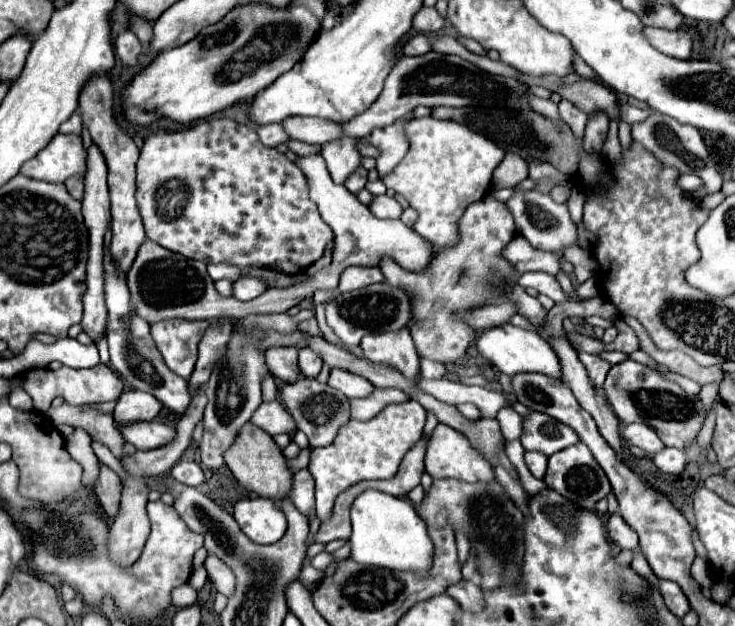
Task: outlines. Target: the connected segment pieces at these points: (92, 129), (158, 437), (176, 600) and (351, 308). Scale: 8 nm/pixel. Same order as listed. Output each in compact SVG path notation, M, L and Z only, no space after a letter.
M96 74L92 76L84 88L80 90L78 96L78 110L82 114L82 122L88 128L92 142L100 148L106 166L108 166L108 190L110 190L110 202L112 202L112 244L110 244L110 254L112 254L112 262L122 270L128 272L134 258L136 258L136 250L140 248L140 244L144 242L146 234L144 234L144 226L140 222L140 214L136 210L136 160L138 160L138 146L134 144L134 140L120 130L120 126L114 120L114 112L112 112L112 84L106 78L106 74Z
M168 422L130 424L120 428L122 436L136 446L136 450L156 450L170 444L176 438L176 428Z
M182 584L172 590L172 604L178 608L186 608L196 604L196 590L190 584Z
M378 282L348 294L338 294L336 300L332 300L326 306L326 322L346 346L358 346L362 336L366 334L388 332L388 330L392 332L410 326L414 318L412 308L414 308L414 298L410 298L408 290L400 286L390 286L388 282Z

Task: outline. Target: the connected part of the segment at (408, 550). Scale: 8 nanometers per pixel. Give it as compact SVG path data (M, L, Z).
M368 488L354 500L350 518L350 556L356 558L356 562L366 566L384 566L390 570L412 570L420 574L426 574L426 570L432 566L432 542L428 538L426 524L410 502Z

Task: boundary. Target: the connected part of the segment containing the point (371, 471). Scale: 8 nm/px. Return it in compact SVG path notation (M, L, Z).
M408 400L408 402L400 402L400 404L388 404L374 418L370 418L366 422L350 420L346 426L340 428L340 432L332 444L322 446L322 448L310 448L308 470L310 470L312 478L316 480L316 514L318 514L318 518L322 522L328 520L328 514L332 510L332 500L336 498L336 494L340 494L348 486L352 486L360 480L388 480L388 478L392 478L398 472L398 466L400 466L404 454L422 436L424 422L426 422L426 410L420 402Z

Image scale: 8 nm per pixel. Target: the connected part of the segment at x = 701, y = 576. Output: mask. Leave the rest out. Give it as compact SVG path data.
M696 558L692 564L692 578L700 584L700 586L710 586L710 578L708 578L708 564L702 558Z

